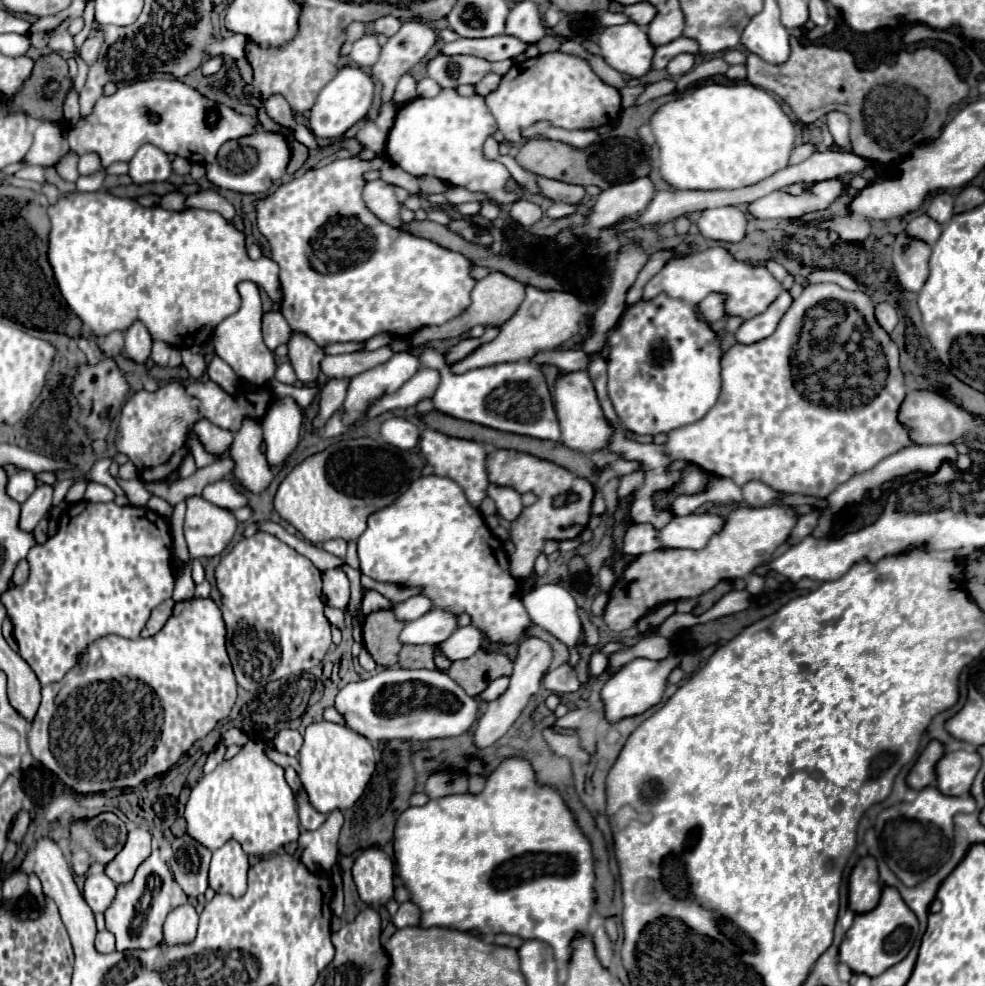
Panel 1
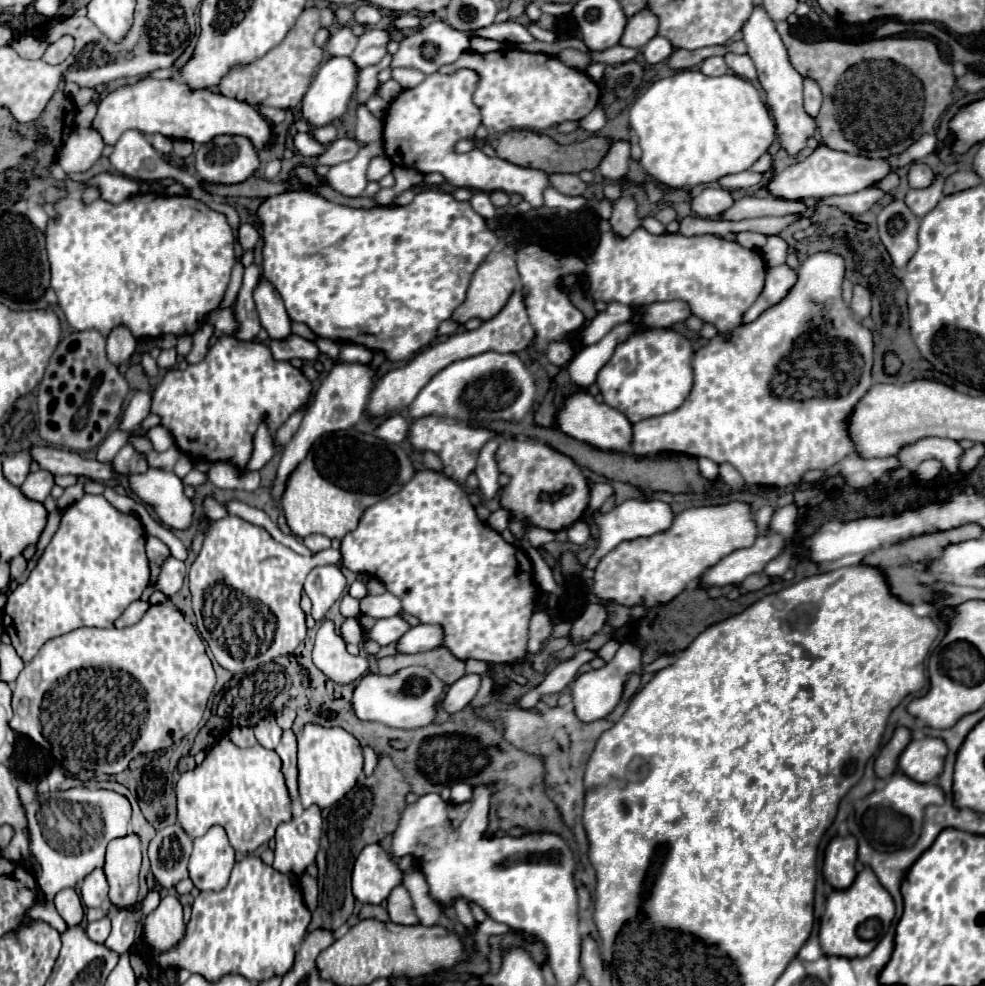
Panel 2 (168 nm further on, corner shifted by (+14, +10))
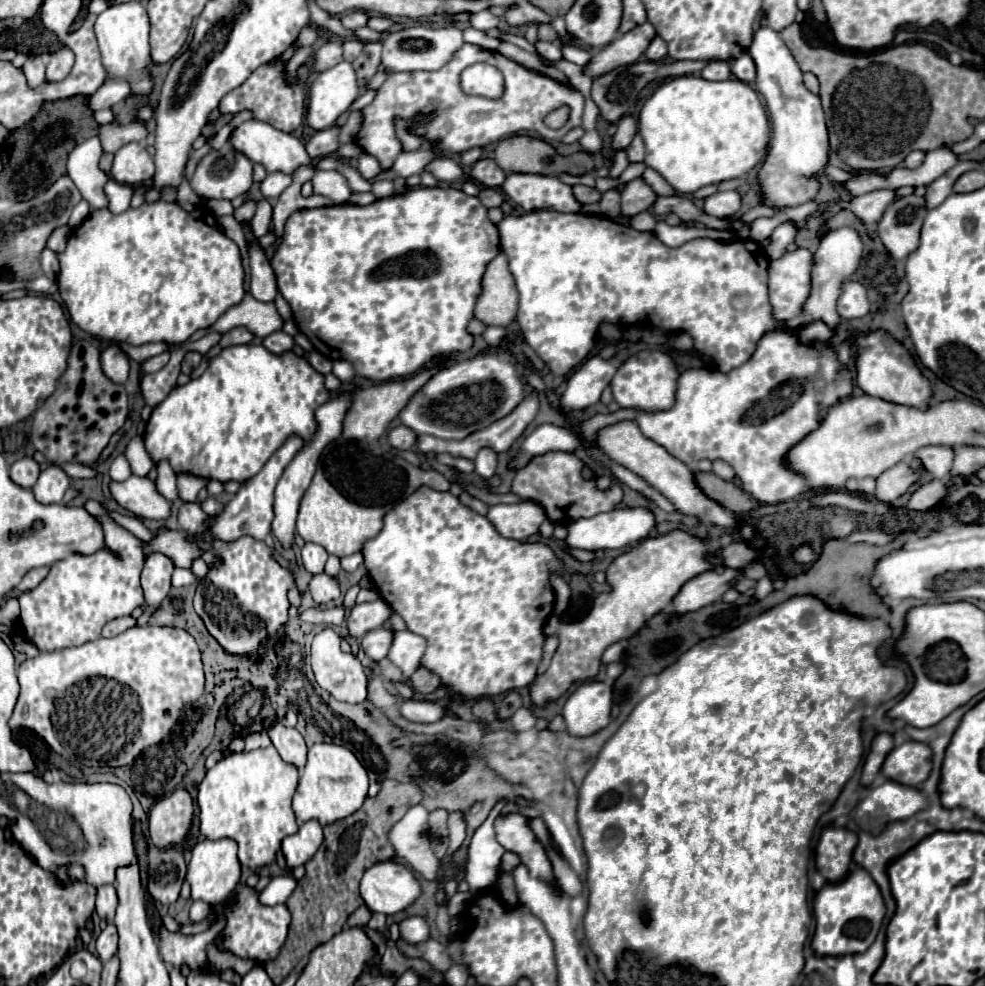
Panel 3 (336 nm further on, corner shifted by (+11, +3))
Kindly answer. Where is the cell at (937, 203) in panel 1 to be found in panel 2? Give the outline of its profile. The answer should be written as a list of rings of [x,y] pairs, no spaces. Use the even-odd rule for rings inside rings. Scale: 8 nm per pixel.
[[[916,164],[908,172],[908,182],[910,182],[910,188],[922,190],[922,188],[928,188],[930,184],[934,184],[934,174],[932,174],[932,170],[928,166]]]

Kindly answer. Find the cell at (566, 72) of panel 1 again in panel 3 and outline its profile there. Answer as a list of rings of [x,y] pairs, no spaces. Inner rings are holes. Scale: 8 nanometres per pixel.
[[[463,43],[461,51],[453,55],[445,67],[437,71],[411,71],[411,73],[389,73],[387,81],[377,89],[375,99],[361,109],[363,123],[359,133],[355,135],[357,145],[373,155],[383,169],[389,169],[397,155],[401,153],[401,141],[395,133],[395,121],[403,119],[409,125],[409,133],[423,137],[425,141],[433,143],[435,149],[439,149],[445,155],[461,155],[473,147],[485,147],[489,143],[495,143],[507,135],[515,135],[519,131],[533,131],[545,141],[561,141],[567,131],[581,125],[583,117],[583,95],[571,87],[565,87],[545,75],[531,73],[525,67],[517,65],[515,61],[503,57],[497,51],[487,51],[479,45]],[[473,63],[489,63],[495,65],[503,77],[505,77],[505,93],[501,99],[485,99],[485,97],[471,97],[463,95],[459,85],[459,75],[465,67]],[[561,105],[571,107],[569,121],[561,129],[549,129],[543,119],[559,109]],[[435,113],[433,119],[427,119],[423,123],[415,121],[417,115],[429,117]]]

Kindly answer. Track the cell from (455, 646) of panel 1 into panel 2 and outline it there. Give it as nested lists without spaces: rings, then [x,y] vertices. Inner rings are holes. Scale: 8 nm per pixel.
[[[418,624],[410,628],[400,640],[398,640],[398,652],[400,654],[416,654],[416,652],[426,652],[434,648],[442,648],[444,640],[442,626],[436,624]]]

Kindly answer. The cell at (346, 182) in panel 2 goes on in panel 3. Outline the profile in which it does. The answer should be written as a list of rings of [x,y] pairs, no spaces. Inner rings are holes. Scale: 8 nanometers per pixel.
[[[315,171],[313,179],[313,193],[329,197],[333,203],[347,203],[351,197],[351,189],[345,177],[339,171]]]

